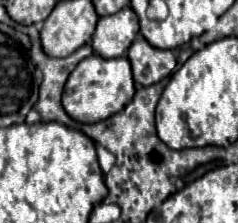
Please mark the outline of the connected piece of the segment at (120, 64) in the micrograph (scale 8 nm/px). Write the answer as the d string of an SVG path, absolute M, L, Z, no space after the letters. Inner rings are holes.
M92 54L84 58L70 74L64 86L62 104L68 116L72 116L78 122L92 124L120 112L120 108L124 108L124 104L128 104L132 96L134 96L134 80L132 80L132 68L128 64L128 58L106 60L98 54Z

